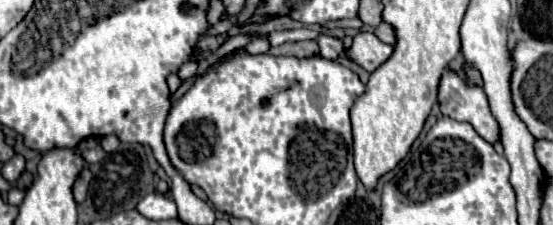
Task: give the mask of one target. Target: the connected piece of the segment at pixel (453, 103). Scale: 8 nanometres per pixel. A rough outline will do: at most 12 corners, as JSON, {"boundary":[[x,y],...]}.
{"boundary":[[447,70],[439,84],[443,116],[469,122],[489,144],[499,122],[483,88]]}

